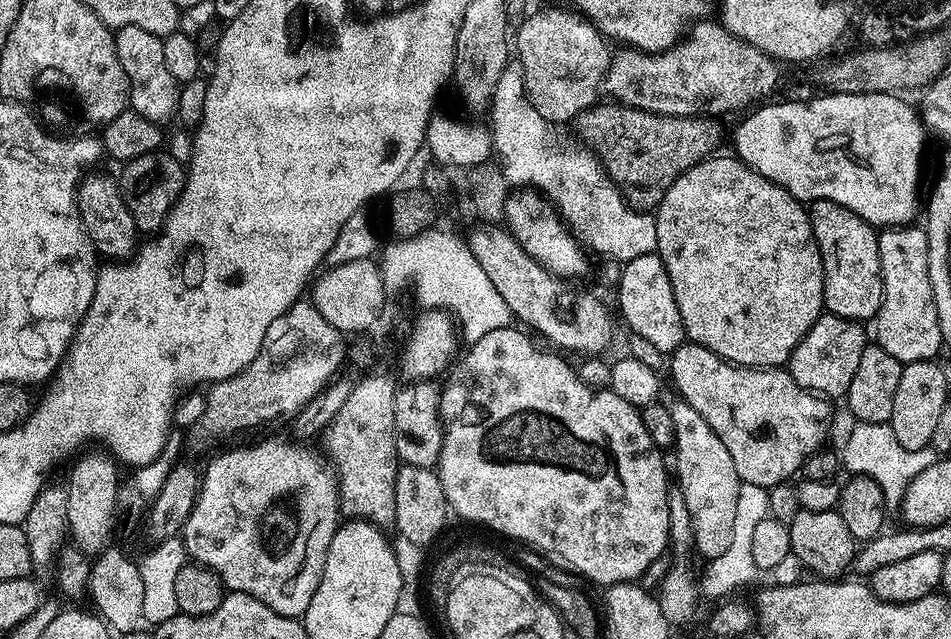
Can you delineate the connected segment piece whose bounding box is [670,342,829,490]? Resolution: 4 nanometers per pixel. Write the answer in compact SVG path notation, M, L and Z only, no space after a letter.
M691 342L679 344L670 354L670 360L672 380L680 391L679 399L689 403L722 440L741 482L769 490L777 484L791 481L791 476L803 469L804 459L811 452L821 449L823 444L820 443L828 432L829 401L798 386L798 382L794 382L794 378L783 367L742 368L739 364L729 364L721 356L715 356L701 344Z

